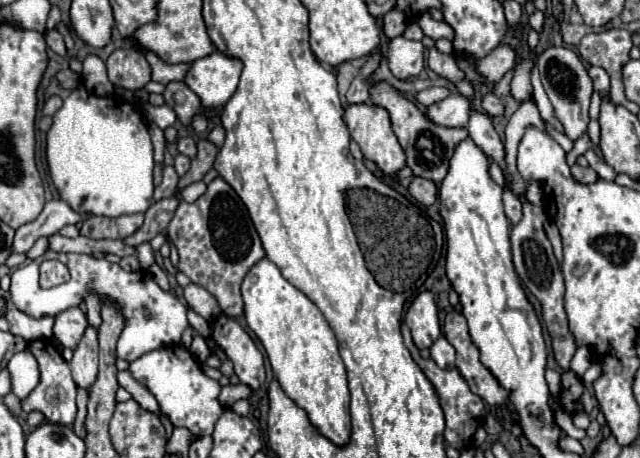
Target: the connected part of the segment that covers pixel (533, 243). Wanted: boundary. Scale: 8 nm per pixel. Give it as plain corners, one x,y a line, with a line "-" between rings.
521,197
521,203
523,203
523,219
513,225
511,229
511,251
513,251
513,265
515,265
515,271
521,279
521,283
539,299
541,307
543,307
543,319
545,319
545,325
553,337
553,351
555,351
555,359
561,367
569,369
569,361
575,353
575,339
573,335
569,333
569,327
567,327
567,315
564,308
564,293
565,285
563,275
557,267
557,261
555,261
555,255
553,255
553,249
551,249
551,243
543,231
543,221
545,221
545,209
543,207
535,207
531,205
525,197

